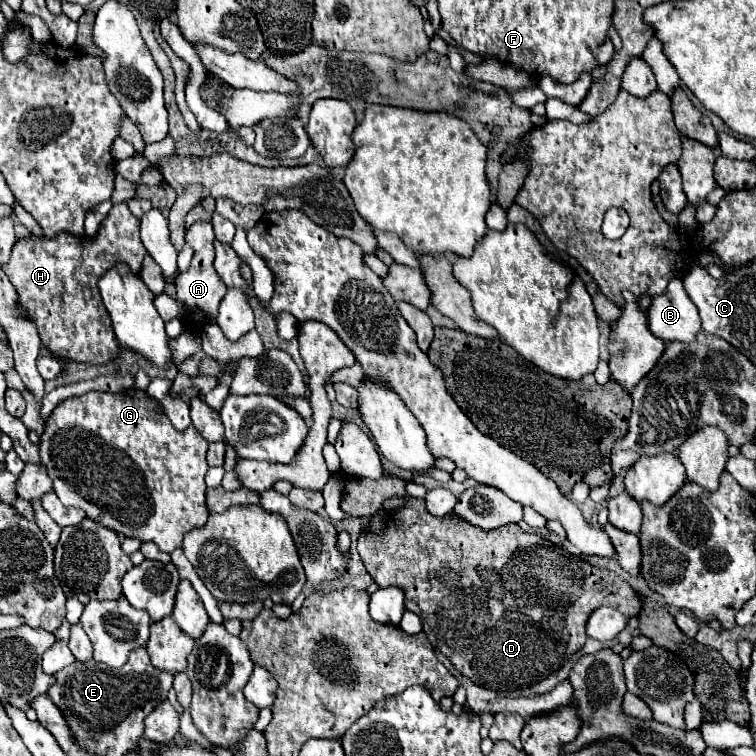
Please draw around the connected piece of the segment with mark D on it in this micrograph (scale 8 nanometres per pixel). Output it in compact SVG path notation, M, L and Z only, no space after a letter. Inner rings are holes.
M346 472L338 474L344 484L340 508L350 516L364 520L358 536L358 552L368 574L380 588L394 584L404 590L404 606L420 616L428 642L436 650L442 650L454 668L474 684L490 690L520 690L540 682L548 674L560 670L568 658L584 646L584 626L594 608L609 606L628 618L636 616L642 608L642 602L632 586L620 576L590 566L586 560L568 554L562 546L556 546L538 534L522 532L522 528L516 524L484 532L464 522L454 512L442 518L428 514L424 500L410 496L406 498L406 484L398 476L368 480ZM394 496L404 498L404 504L388 510L384 530L374 532L370 528L370 518L378 512L384 512L384 500Z

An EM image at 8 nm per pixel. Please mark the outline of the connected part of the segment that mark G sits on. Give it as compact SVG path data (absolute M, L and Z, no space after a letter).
M130 388L130 390L122 390L122 392L86 392L78 398L66 398L62 400L50 414L50 418L46 420L46 428L40 436L40 462L42 466L46 468L40 468L40 466L32 466L32 464L26 464L24 470L20 472L18 480L16 480L16 492L20 498L24 500L36 500L36 498L42 498L46 492L52 490L52 482L54 482L54 492L56 496L60 498L60 502L64 506L72 506L72 508L80 508L86 512L88 518L96 520L98 524L106 526L106 528L112 528L114 532L126 536L126 538L138 538L140 542L154 542L162 552L172 552L176 548L182 546L182 540L184 540L184 534L188 530L194 530L194 528L200 528L204 526L204 522L208 520L210 512L208 512L208 506L206 506L206 484L204 484L204 476L206 476L206 470L208 470L208 464L206 464L206 450L208 450L208 442L200 436L200 432L190 426L188 430L184 432L178 432L172 428L172 424L168 422L166 414L162 412L162 406L160 402L156 402L154 398L150 398L144 390L138 390L138 388Z

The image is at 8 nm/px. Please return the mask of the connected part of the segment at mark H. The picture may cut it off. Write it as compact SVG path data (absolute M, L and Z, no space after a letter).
M122 202L110 210L96 238L88 240L84 236L76 238L72 234L60 234L58 238L32 236L18 240L12 248L10 262L4 264L2 270L18 290L20 304L28 318L38 326L42 344L54 356L106 364L120 348L98 292L98 280L122 260L130 264L134 274L138 274L144 256L146 250L140 240L140 220Z

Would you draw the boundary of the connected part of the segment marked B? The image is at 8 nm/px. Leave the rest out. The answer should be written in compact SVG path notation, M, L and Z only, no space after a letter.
M672 278L666 292L656 296L648 308L650 332L666 342L682 340L694 342L700 330L700 316L696 304L688 298L682 278Z

